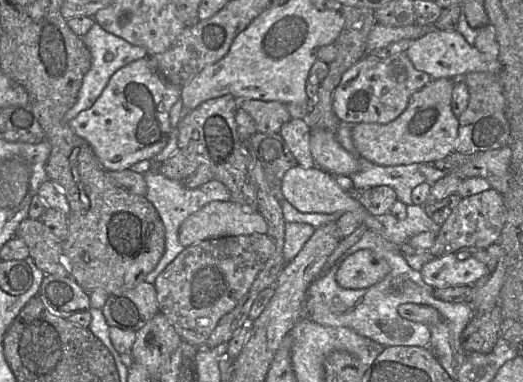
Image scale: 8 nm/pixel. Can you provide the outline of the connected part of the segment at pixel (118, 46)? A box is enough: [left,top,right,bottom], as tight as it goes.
[64,22,148,123]

